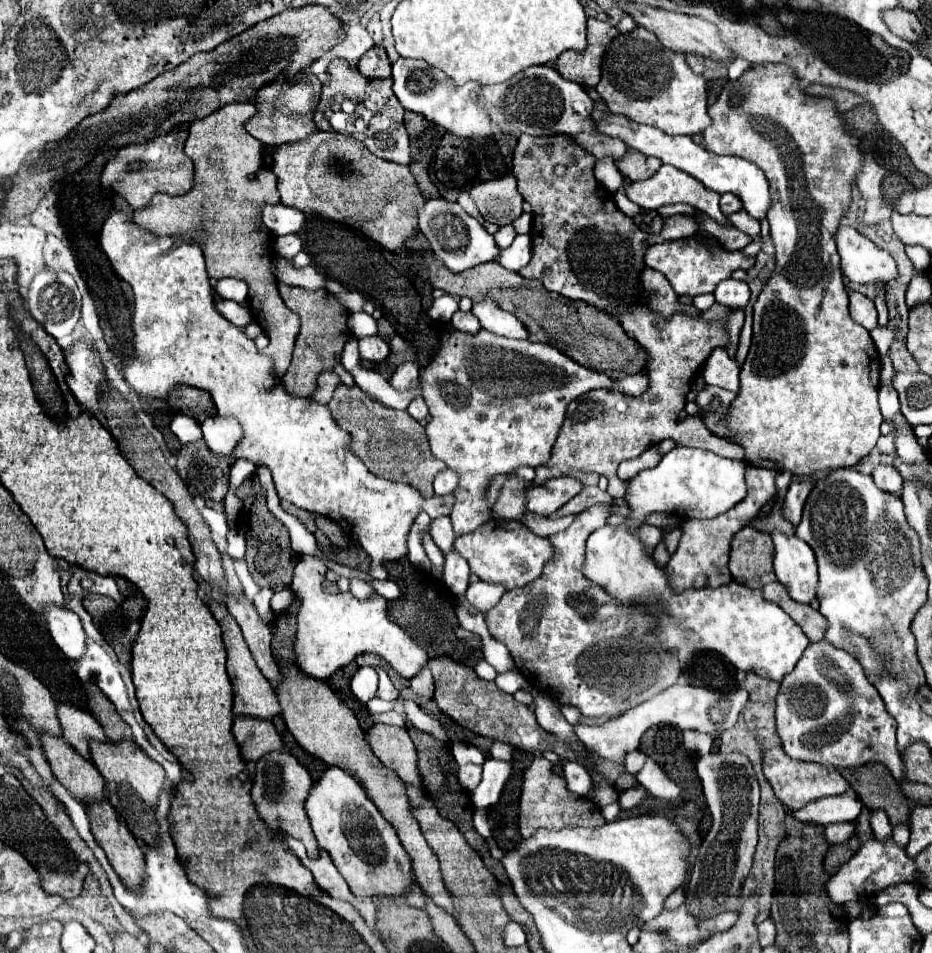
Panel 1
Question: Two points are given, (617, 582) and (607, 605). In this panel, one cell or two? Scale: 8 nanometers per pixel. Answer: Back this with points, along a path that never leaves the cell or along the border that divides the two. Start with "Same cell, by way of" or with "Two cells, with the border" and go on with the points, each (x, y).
Two cells, with the border (589, 579), (601, 585), (603, 590), (608, 591), (610, 595), (619, 599), (622, 603), (637, 602), (638, 604)

